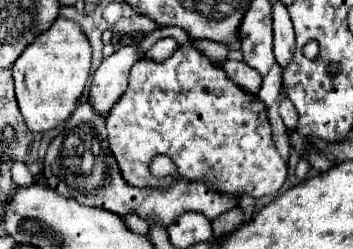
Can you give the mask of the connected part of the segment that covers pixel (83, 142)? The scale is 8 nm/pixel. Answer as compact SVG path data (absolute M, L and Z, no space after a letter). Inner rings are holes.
M88 100L78 104L70 120L64 124L58 136L50 142L44 156L44 180L54 192L70 196L78 204L104 208L118 216L136 212L144 220L154 218L166 226L172 224L178 216L182 216L188 210L202 212L206 218L214 220L216 216L238 206L236 196L218 194L200 182L192 182L192 184L178 182L176 186L168 190L134 188L126 184L126 180L122 180L122 174L118 172L118 162L114 160L114 154L110 152L110 146L108 146L108 132L104 126L104 118L98 116L98 112L94 112L94 106Z

